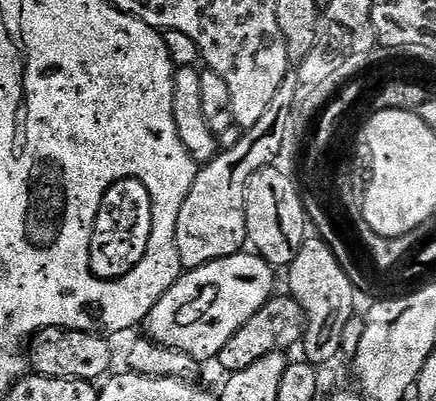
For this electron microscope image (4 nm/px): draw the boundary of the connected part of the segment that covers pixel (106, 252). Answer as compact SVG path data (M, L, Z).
M134 178L119 179L103 195L91 239L92 275L102 280L120 279L145 256L153 232L153 201L146 185Z

